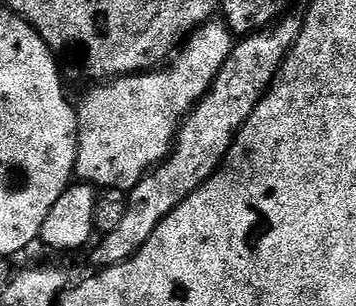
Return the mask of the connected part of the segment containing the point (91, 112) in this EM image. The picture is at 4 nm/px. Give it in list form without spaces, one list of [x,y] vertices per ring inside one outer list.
[[[211,19],[198,26],[185,38],[184,44],[173,54],[167,67],[157,71],[131,73],[129,77],[116,77],[103,80],[95,89],[90,89],[77,102],[78,111],[78,154],[74,176],[79,182],[93,185],[99,190],[132,190],[136,183],[150,170],[155,169],[174,148],[174,139],[178,136],[178,127],[186,120],[186,114],[193,111],[203,95],[214,86],[220,67],[234,50],[236,38],[229,27],[221,20]]]

